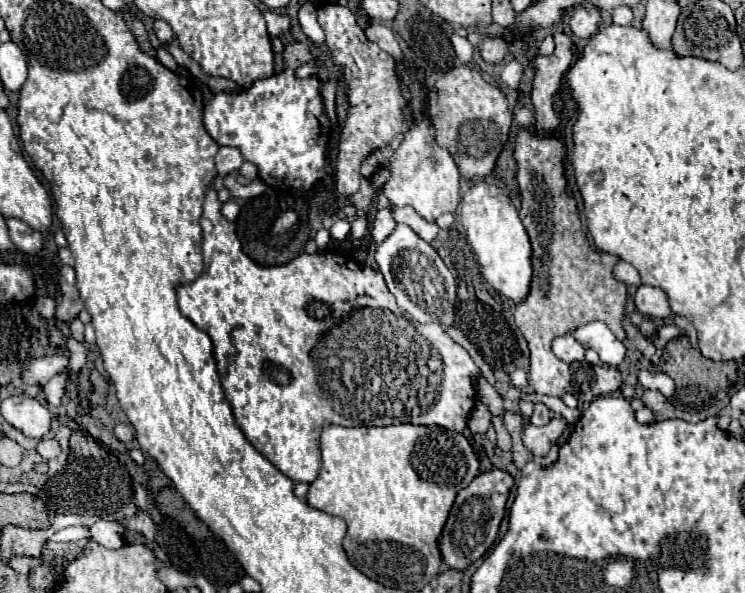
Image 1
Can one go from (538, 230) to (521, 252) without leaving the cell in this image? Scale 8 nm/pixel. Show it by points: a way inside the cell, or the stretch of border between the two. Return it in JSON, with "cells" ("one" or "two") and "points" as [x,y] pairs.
{"cells":"two","points":[[513,306],[522,304],[527,299],[533,279],[532,244],[529,235],[527,234],[526,228],[523,226],[523,223],[521,222],[518,210]]}

